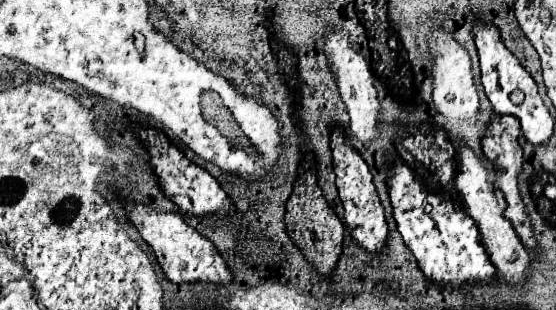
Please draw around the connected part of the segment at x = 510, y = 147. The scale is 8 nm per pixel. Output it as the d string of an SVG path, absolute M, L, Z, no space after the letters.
M514 115L494 117L486 137L482 139L482 149L484 149L486 159L492 163L494 171L496 171L494 185L504 193L504 197L508 201L506 217L512 221L514 227L530 227L532 223L530 223L530 217L526 213L526 205L522 203L522 197L520 197L520 191L518 191L518 175L522 173L522 163L524 163L522 147L518 145L518 135L520 135L520 125L518 125L518 119Z

